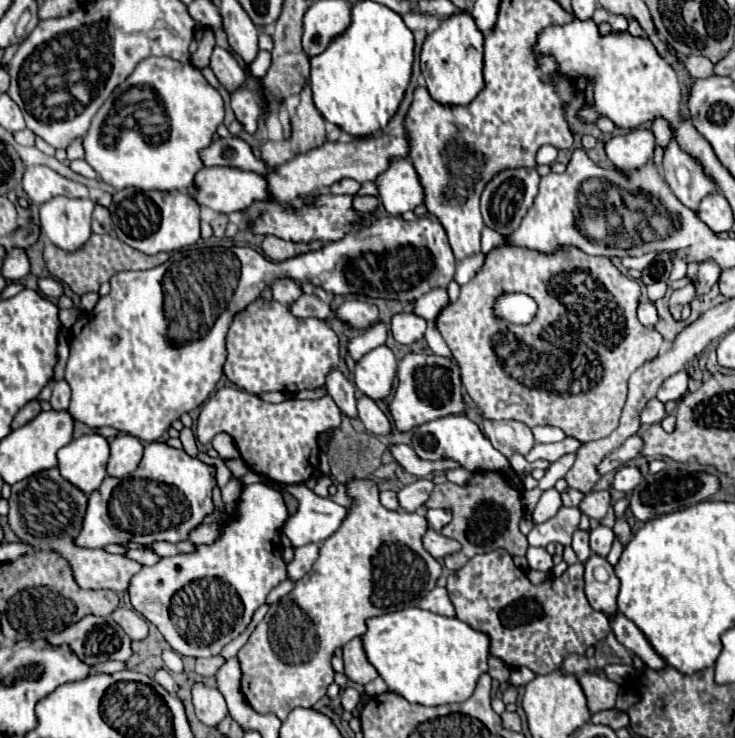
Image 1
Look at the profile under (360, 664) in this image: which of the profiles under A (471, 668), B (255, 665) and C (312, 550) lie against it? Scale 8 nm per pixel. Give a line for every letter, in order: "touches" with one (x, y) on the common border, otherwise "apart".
A: touches (366, 657)
B: touches (350, 640)
C: apart

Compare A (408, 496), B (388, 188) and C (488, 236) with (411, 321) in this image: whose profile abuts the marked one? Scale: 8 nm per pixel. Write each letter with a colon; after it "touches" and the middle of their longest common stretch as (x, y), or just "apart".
A: apart
B: apart
C: apart

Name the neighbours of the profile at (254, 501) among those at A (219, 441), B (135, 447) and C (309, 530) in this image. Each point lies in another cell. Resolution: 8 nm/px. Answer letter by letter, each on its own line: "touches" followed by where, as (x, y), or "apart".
A: apart
B: apart
C: touches (282, 556)

